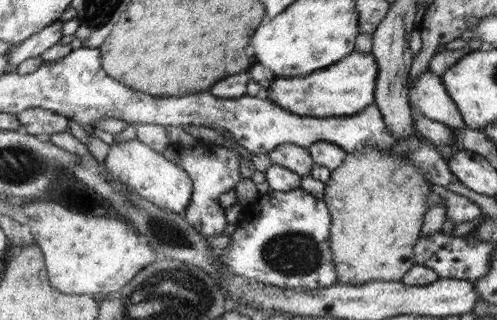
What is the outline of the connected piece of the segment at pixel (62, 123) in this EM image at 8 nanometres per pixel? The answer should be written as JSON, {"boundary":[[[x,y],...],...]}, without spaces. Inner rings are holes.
{"boundary":[[[43,108],[26,109],[17,115],[22,131],[32,135],[48,137],[52,134],[69,130],[65,116],[44,110]]]}

